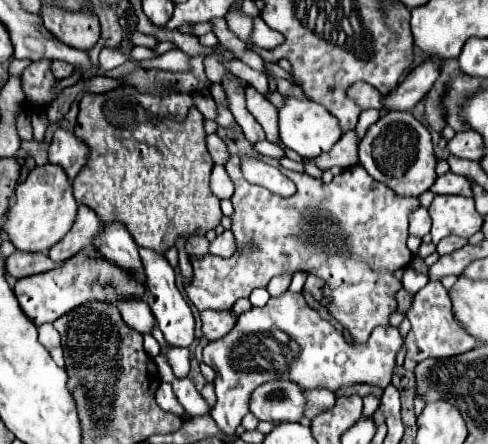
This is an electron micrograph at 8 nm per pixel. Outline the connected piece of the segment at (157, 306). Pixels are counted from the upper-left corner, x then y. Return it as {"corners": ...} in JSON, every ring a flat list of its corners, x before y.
{"corners":[[140,247,140,257,142,257,142,263,144,263,144,271,146,271,146,295,144,295,144,301,150,305,154,317,156,317,156,323,160,327,160,331,164,333,164,339,170,343,170,345,176,345,176,347,186,347,194,341,194,317,192,317,192,311,188,307,188,303,184,301,182,293,178,291,176,283,174,283,174,269,170,267,170,263,166,261,164,255,158,255,150,249,142,249]]}

